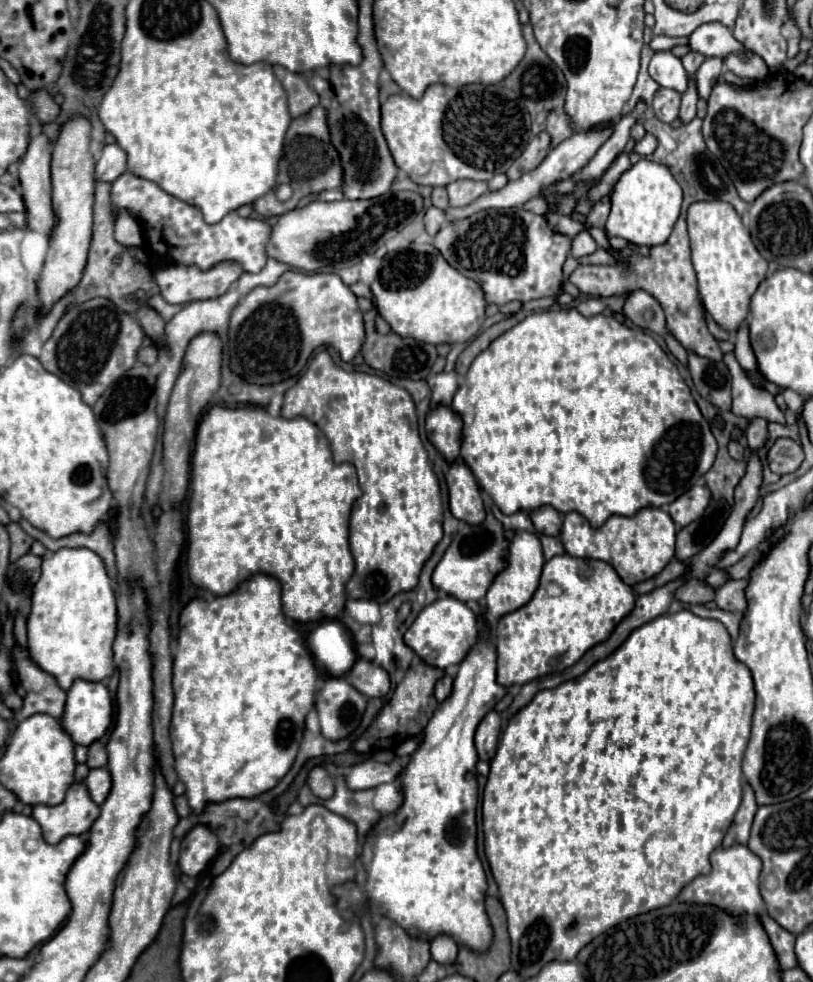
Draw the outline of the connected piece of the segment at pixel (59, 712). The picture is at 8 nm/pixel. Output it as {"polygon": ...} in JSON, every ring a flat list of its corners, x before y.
{"polygon":[[14,647,14,657,20,675,20,685,26,689,23,707,15,712,14,719,20,722,36,713,46,713,54,719,62,719,66,705,66,691,62,691,54,681,54,677,44,673,28,657,28,651]]}

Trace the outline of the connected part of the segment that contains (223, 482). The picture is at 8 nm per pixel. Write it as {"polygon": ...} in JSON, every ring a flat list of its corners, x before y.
{"polygon":[[214,405,204,417,196,433,196,447,192,455,192,495,188,505,188,575,190,581,202,589,212,591,214,595,230,595,238,591,240,583,248,581,254,573,268,573,276,577,282,585,282,603,286,617,300,621,300,623,320,623,336,619,346,605,346,583,350,575,354,573,354,559,348,545,348,521,350,521,350,509,354,501,362,495,358,487,358,477,354,465,336,465,332,461,332,453,326,441,326,435,308,419,296,417,296,419,284,419,284,417,270,417,266,409,262,407,220,407]]}

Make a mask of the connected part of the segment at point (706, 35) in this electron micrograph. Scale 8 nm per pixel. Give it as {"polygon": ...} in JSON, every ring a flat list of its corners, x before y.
{"polygon":[[706,23,702,27,698,27,688,41,692,51,700,51,706,57,718,57,724,59,732,53,736,53,738,57,742,57,744,61,750,59,752,51,746,49,732,33,730,27,722,25,722,23]]}

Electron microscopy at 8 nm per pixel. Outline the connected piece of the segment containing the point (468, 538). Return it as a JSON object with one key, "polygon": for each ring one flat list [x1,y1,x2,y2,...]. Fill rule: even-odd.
{"polygon":[[488,513,484,523,480,525,464,525,454,535,442,561,432,573,434,587,440,591,446,591,452,597,458,597,464,603,482,601,486,597,488,587,496,579,496,575,506,569,508,549,510,549,510,541,504,537,504,527,492,513]]}

